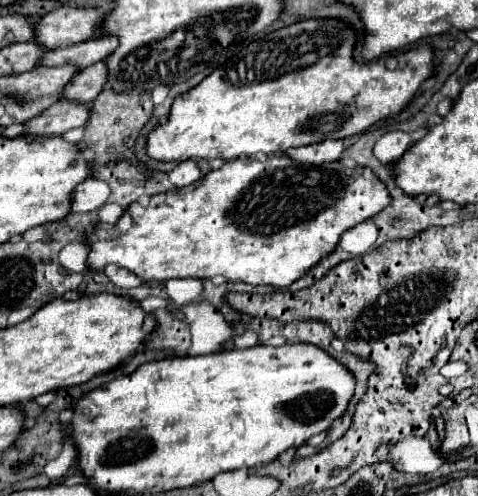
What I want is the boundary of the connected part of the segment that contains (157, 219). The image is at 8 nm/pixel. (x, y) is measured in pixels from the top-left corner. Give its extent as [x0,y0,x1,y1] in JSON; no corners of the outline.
[86,155,392,287]

